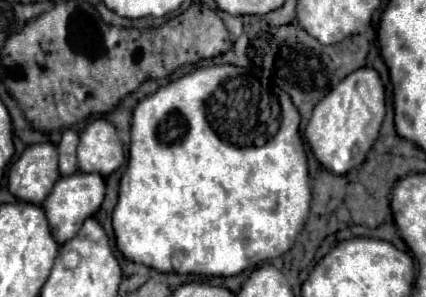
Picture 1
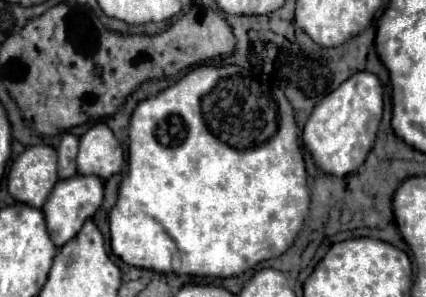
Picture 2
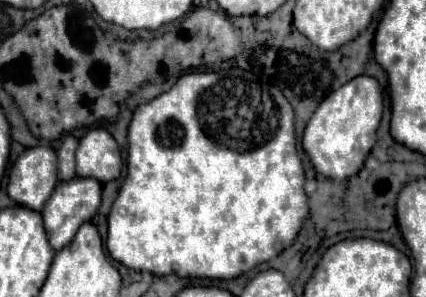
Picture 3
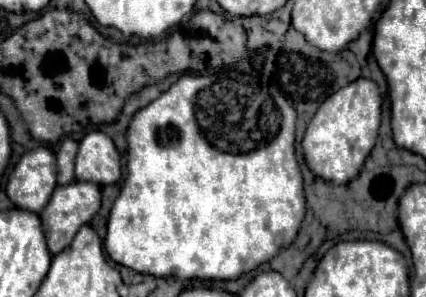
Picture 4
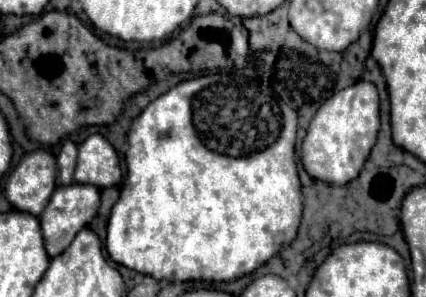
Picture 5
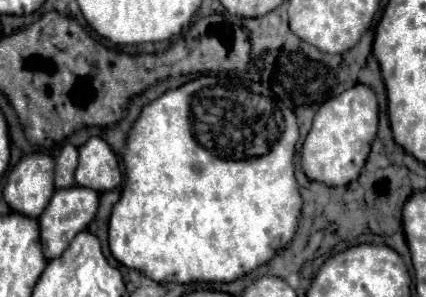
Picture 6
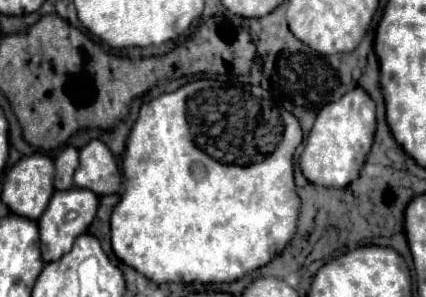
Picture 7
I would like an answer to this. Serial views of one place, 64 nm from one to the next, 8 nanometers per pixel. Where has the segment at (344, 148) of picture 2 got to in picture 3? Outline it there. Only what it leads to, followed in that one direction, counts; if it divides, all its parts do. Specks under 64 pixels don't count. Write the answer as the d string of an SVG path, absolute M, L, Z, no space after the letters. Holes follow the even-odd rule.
M356 76L320 102L320 106L306 124L302 146L320 174L332 180L350 178L358 174L366 156L370 154L376 142L376 130L380 118L382 118L382 94L378 80L372 76Z

